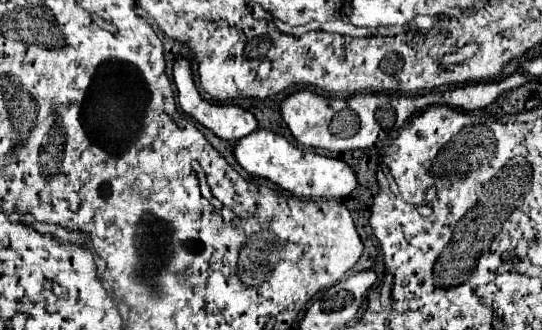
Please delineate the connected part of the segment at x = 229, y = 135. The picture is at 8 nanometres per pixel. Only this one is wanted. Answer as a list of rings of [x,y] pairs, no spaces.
[[[177,56],[175,58],[175,64],[173,64],[173,82],[177,86],[177,100],[179,100],[179,106],[183,108],[183,112],[191,114],[197,122],[201,122],[205,128],[209,128],[215,136],[223,138],[223,140],[229,140],[229,142],[235,142],[247,134],[251,134],[253,130],[257,130],[257,120],[251,112],[243,110],[241,106],[217,106],[213,102],[207,102],[205,98],[201,98],[193,78],[191,78],[191,64],[185,56]]]

